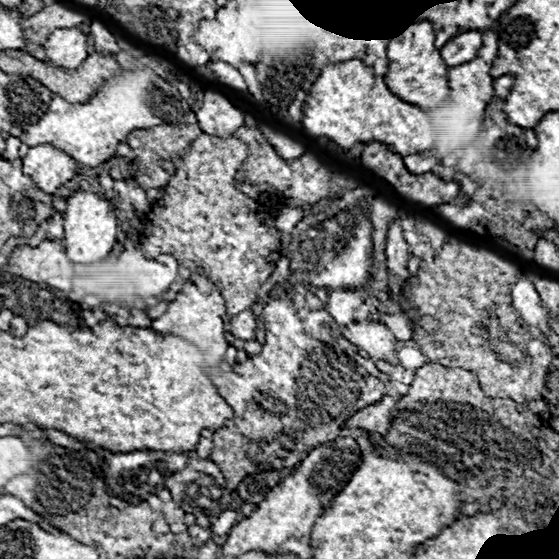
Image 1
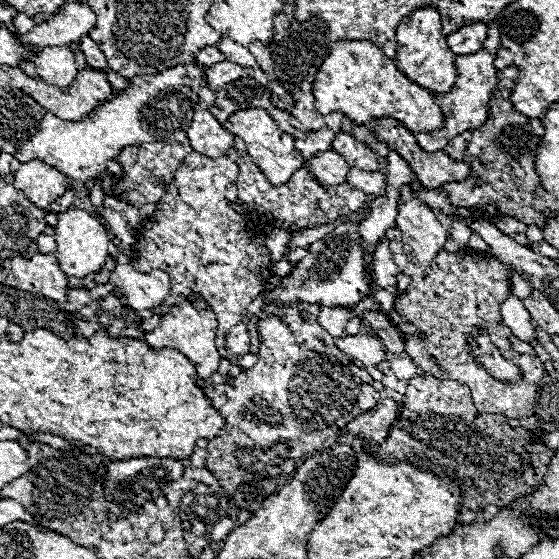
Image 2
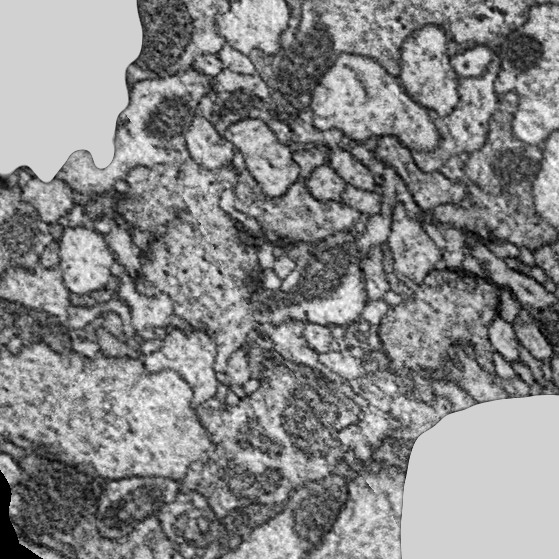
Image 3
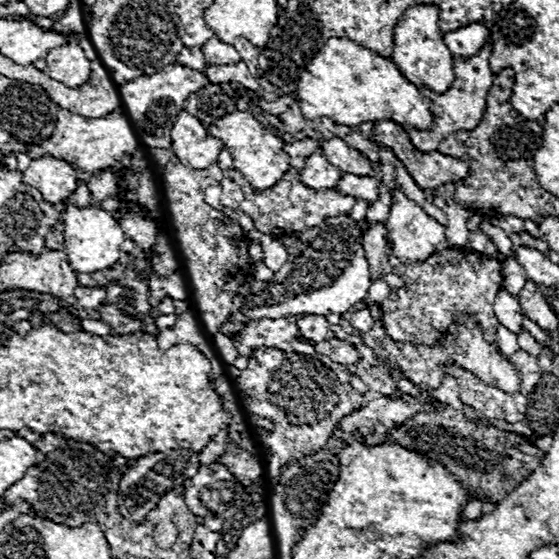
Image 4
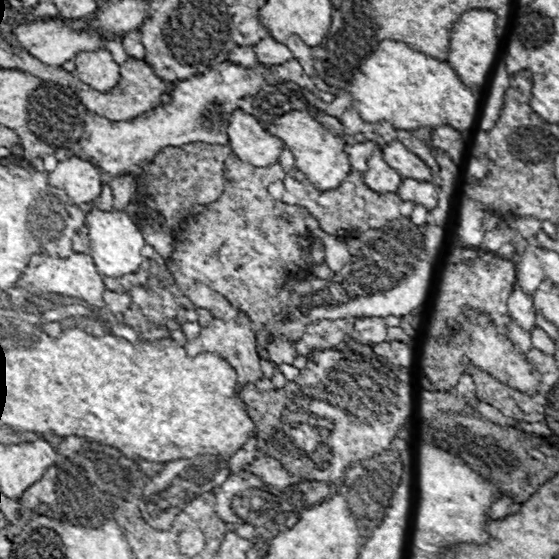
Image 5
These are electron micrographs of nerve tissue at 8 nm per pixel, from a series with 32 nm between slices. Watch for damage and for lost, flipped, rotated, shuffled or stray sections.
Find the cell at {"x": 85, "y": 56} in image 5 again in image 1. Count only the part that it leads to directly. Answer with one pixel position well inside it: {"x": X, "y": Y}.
{"x": 69, "y": 48}

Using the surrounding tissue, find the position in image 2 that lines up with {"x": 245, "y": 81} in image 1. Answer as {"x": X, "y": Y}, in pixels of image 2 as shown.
{"x": 256, "y": 60}

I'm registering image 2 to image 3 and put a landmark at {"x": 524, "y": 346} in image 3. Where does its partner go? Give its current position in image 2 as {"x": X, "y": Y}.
{"x": 537, "y": 320}

